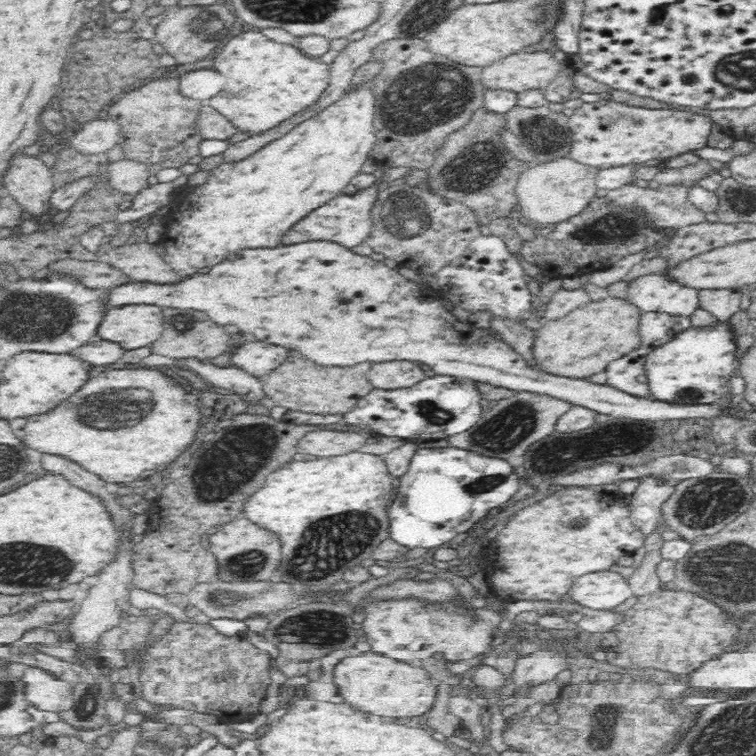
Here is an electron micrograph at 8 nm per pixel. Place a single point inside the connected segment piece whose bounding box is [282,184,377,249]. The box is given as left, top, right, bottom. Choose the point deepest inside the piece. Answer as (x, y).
(346, 220)

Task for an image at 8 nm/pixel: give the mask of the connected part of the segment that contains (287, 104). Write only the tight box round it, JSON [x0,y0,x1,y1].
[199,29,329,136]

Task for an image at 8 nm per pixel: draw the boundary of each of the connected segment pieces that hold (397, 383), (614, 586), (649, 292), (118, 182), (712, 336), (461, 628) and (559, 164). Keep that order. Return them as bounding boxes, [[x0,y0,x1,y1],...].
[[364,360,424,390],[568,571,633,611],[627,274,699,317],[107,158,150,196],[644,321,738,404],[359,599,501,662],[516,156,600,224]]

